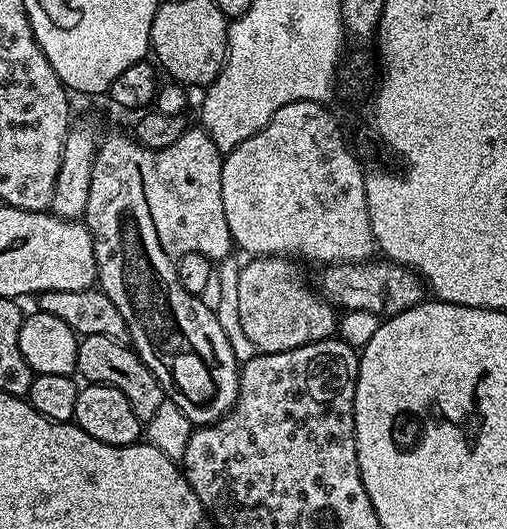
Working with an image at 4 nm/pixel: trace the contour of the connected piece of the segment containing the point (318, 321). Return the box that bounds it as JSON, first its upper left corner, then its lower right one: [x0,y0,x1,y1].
[238,255,337,355]

